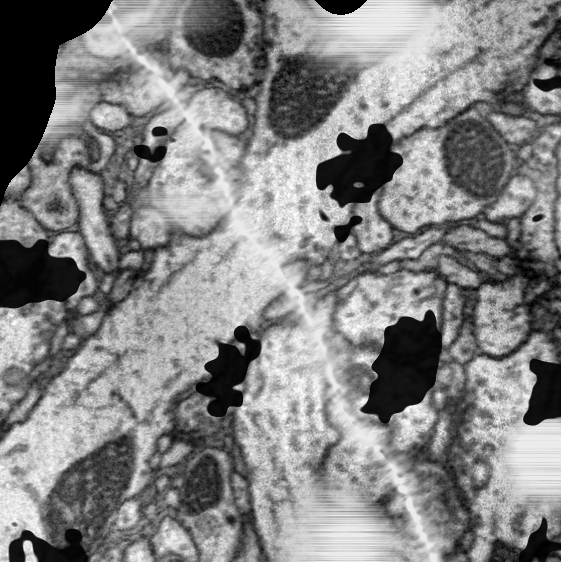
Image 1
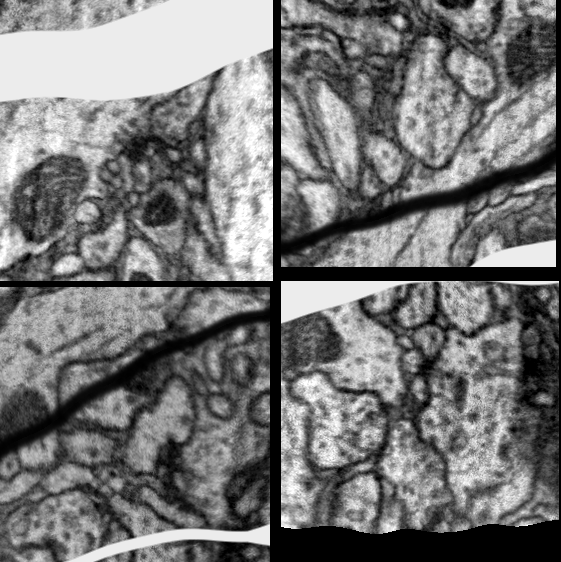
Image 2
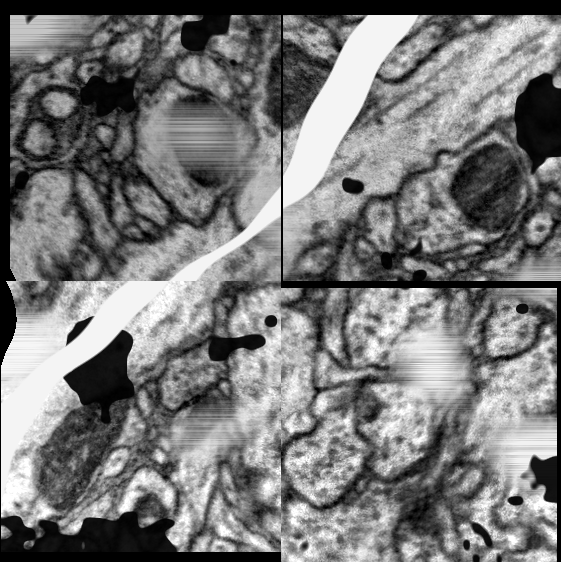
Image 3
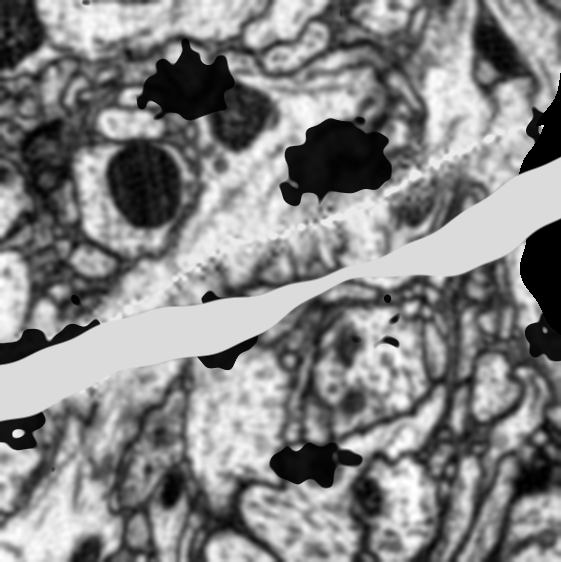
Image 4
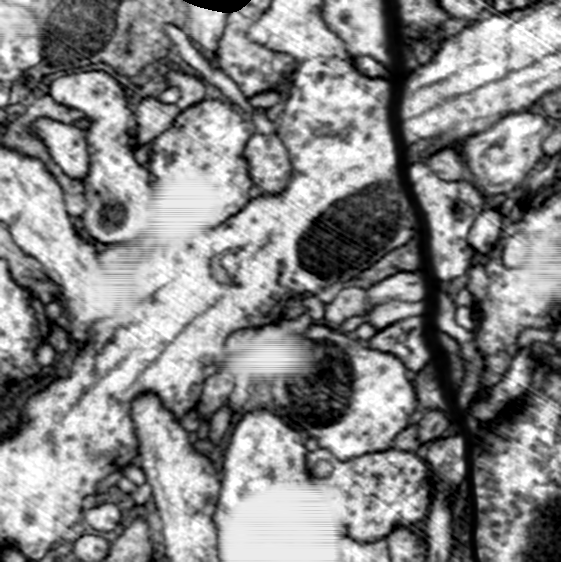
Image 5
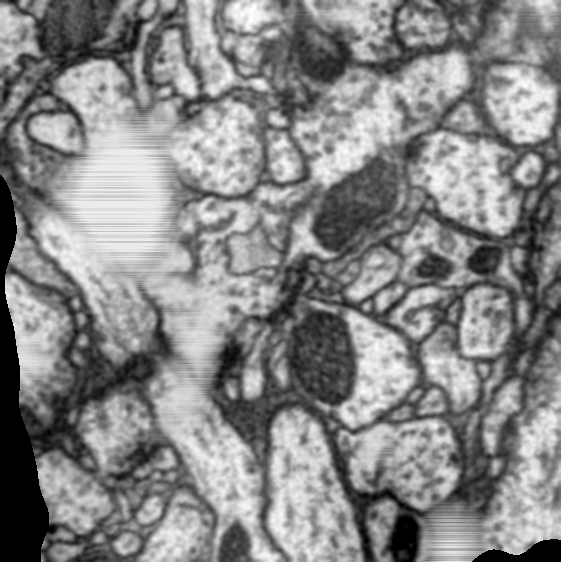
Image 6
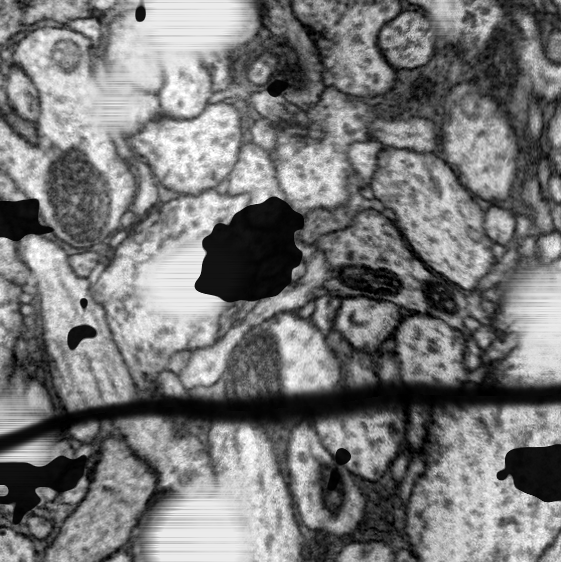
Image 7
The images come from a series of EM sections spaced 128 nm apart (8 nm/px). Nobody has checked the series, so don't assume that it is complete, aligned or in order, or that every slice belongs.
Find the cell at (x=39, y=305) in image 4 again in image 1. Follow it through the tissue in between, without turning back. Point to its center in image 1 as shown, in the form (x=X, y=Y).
(x=88, y=189)

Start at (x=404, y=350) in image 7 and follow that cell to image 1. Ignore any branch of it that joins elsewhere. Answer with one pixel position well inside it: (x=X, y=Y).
(x=502, y=322)

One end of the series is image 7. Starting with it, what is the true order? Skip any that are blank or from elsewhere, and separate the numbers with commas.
7, 6, 5, 2, 1, 3, 4

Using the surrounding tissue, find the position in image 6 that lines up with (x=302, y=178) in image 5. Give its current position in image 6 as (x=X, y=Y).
(x=307, y=155)

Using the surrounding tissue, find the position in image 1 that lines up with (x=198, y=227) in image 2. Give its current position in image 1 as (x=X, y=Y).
(x=236, y=509)

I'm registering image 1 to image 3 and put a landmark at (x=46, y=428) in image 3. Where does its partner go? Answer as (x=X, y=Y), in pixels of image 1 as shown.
(x=49, y=480)

